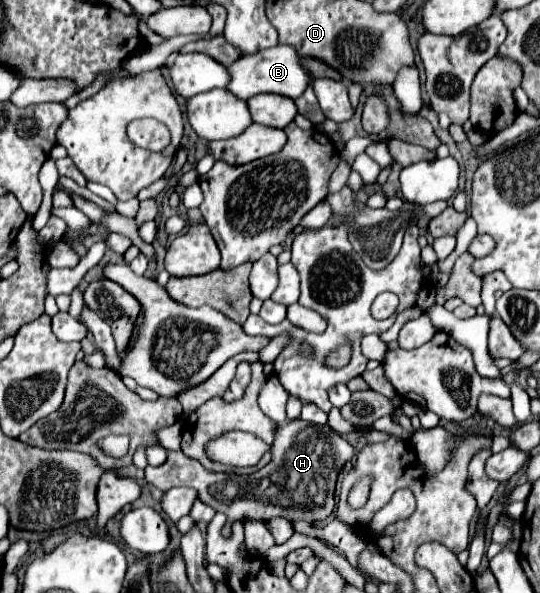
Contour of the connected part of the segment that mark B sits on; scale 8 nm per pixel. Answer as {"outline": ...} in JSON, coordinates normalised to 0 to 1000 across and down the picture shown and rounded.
{"outline":[[[511,76],[496,86],[481,86],[481,93],[452,93],[430,110],[422,110],[422,153],[430,153],[441,167],[463,167],[481,157],[507,157],[526,160],[537,167],[552,167],[563,150],[574,143],[570,123],[556,113],[556,96],[548,93],[544,79],[533,76]]]}

